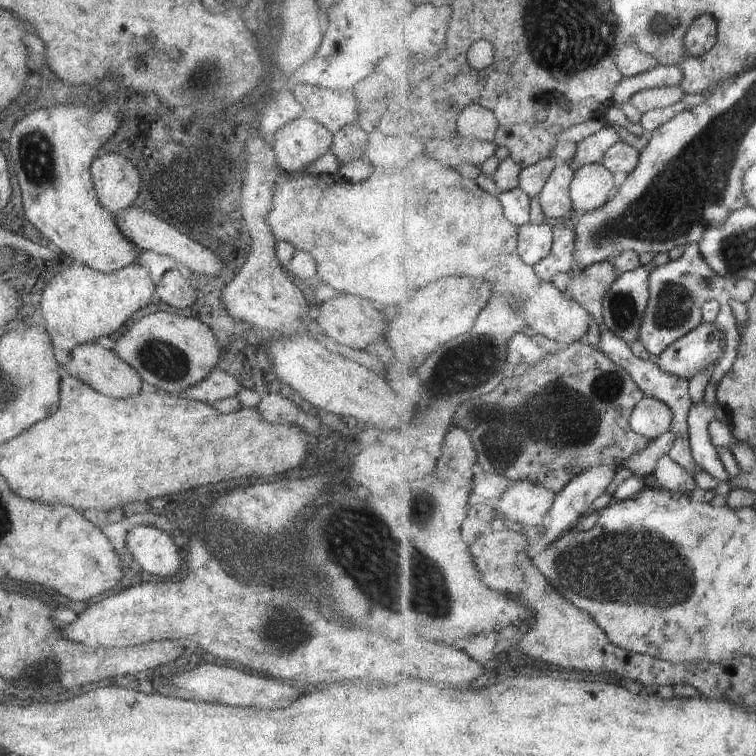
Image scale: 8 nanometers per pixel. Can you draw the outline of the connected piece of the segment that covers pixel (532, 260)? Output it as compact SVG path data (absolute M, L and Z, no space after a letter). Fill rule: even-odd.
M528 224L519 228L519 252L531 266L538 265L552 252L555 244L554 226Z

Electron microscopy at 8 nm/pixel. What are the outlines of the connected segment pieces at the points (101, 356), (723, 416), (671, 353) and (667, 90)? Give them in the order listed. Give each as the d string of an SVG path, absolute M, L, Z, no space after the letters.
M81 344L72 350L69 356L68 365L65 367L70 376L74 376L104 394L104 396L114 396L114 398L126 398L126 396L136 396L144 388L144 380L138 376L134 370L124 360L120 360L114 351L94 344Z
M705 400L701 403L692 402L689 431L694 458L699 466L702 466L704 470L708 470L718 480L731 480L732 476L724 466L724 462L722 462L722 458L718 454L718 447L712 440L710 424L714 420L722 420L722 422L730 424L733 430L731 418L732 416L728 415L728 410L726 410L726 406L722 402L718 401L713 405L708 405Z
M705 322L674 343L658 361L664 372L692 380L698 372L712 368L726 356L726 332L718 324Z
M683 85L664 86L641 91L630 102L644 114L655 109L672 107L677 103L681 103L686 96L687 93Z

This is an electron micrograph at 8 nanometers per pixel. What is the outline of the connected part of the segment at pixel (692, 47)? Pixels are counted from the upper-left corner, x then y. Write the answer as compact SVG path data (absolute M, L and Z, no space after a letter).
M703 15L696 24L689 29L689 35L684 38L684 51L688 55L700 57L710 53L719 42L719 27L713 15Z

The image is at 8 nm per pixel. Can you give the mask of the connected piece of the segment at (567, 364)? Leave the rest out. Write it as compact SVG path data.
M575 342L560 351L548 353L527 374L506 377L494 392L459 405L454 414L454 426L470 432L484 472L504 474L514 481L530 480L560 494L582 472L596 466L626 467L634 454L648 450L653 440L638 434L630 424L637 404L646 396L641 385L617 361L595 345Z

